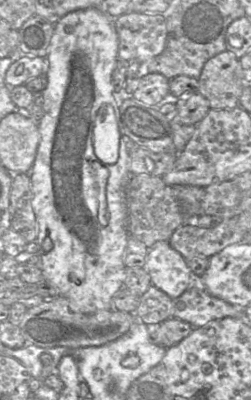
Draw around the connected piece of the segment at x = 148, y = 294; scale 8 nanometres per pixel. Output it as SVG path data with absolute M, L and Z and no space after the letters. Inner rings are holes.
M151 285L148 290L139 297L135 315L137 320L146 325L160 324L173 317L173 310L173 299L160 289Z

